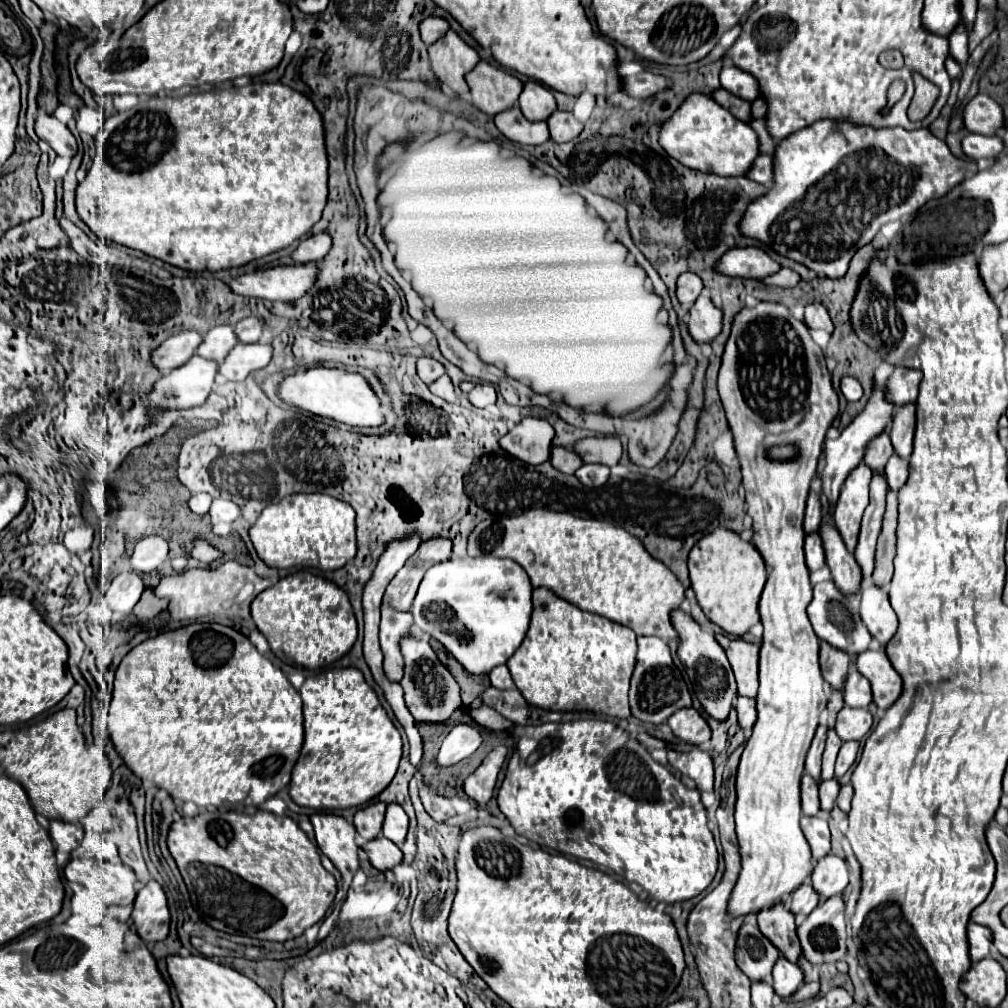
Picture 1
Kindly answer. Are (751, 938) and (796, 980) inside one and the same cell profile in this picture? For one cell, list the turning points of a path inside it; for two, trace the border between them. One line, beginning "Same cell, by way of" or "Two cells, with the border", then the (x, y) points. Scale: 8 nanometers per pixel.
Two cells, with the border (771, 982), (773, 979), (774, 965), (776, 964), (776, 961), (778, 961), (779, 956), (781, 956)

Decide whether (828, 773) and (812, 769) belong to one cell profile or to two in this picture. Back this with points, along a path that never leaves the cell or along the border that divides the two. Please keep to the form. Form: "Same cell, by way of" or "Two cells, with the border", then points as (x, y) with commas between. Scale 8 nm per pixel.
Two cells, with the border (821, 780), (822, 757), (825, 749), (827, 728)

